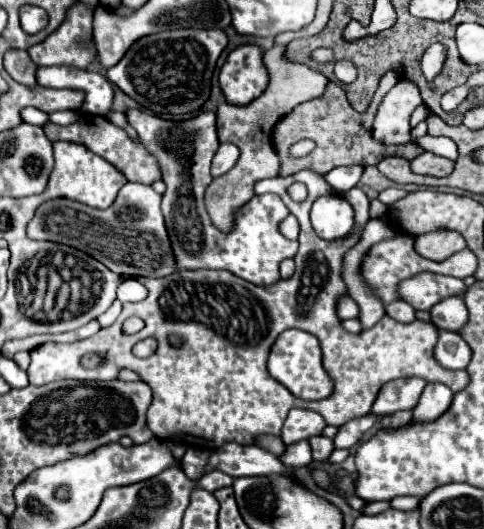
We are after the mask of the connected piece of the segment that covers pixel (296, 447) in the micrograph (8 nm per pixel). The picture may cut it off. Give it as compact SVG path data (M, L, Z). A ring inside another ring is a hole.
M301 440L301 442L295 442L295 444L289 444L285 446L285 452L281 456L281 462L287 466L287 468L297 468L297 466L309 466L311 464L311 448L309 448L309 442L307 440Z

